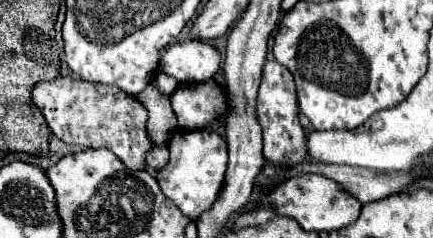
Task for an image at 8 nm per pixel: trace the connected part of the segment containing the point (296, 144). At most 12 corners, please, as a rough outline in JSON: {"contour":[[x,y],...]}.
{"contour":[[269,60],[257,94],[263,154],[301,162],[293,74]]}

